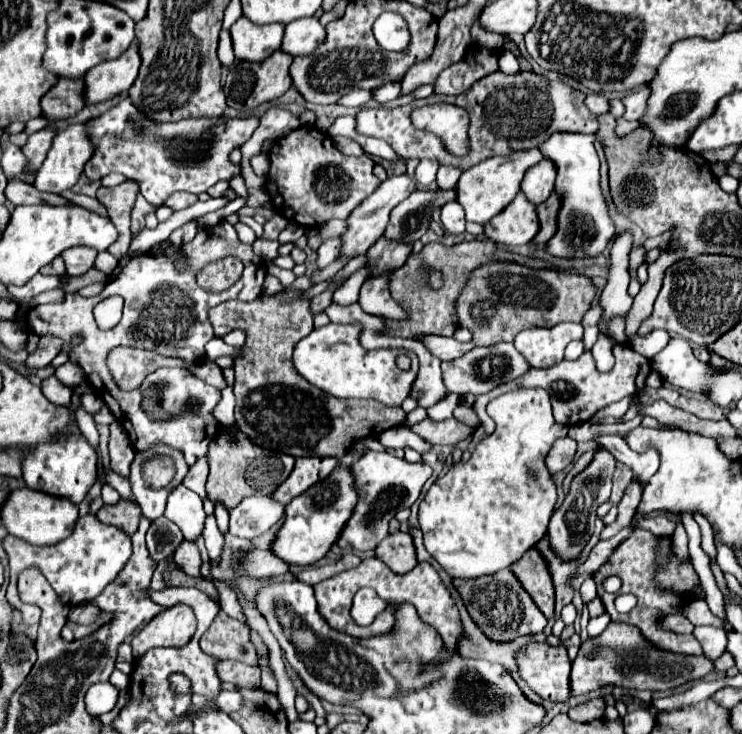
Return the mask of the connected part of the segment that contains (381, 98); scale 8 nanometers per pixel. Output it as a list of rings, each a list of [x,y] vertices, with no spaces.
[[[395,82],[395,84],[383,84],[383,86],[379,86],[379,88],[375,88],[373,90],[373,98],[377,100],[377,102],[389,102],[389,100],[395,100],[399,94],[401,94],[401,84],[399,82]]]

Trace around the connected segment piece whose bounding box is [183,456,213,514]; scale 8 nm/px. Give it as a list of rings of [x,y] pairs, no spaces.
[[[203,456],[201,460],[197,460],[197,462],[189,468],[189,472],[187,472],[185,480],[183,480],[183,486],[187,486],[189,490],[197,492],[197,494],[203,498],[205,512],[207,512],[207,514],[213,514],[213,502],[209,500],[207,490],[205,490],[207,474],[209,474],[209,464],[207,464],[207,456]]]

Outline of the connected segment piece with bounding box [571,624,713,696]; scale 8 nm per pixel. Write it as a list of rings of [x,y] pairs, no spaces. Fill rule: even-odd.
[[[609,624],[601,636],[589,638],[585,644],[581,644],[571,668],[571,694],[579,696],[605,684],[637,690],[673,690],[685,682],[707,676],[711,670],[713,664],[705,656],[695,658],[657,652],[657,648],[651,648],[651,644],[643,640],[637,628],[631,628],[629,624]]]

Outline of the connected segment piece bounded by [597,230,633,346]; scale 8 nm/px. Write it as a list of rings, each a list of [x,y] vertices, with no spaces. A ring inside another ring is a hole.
[[[625,230],[623,234],[619,234],[619,238],[613,242],[611,246],[611,268],[609,268],[609,278],[607,278],[607,286],[601,292],[599,304],[603,308],[601,320],[597,324],[599,332],[603,336],[607,336],[613,346],[619,344],[607,330],[609,322],[617,316],[625,318],[633,298],[629,296],[627,288],[629,288],[629,252],[633,248],[633,234],[629,230]]]

